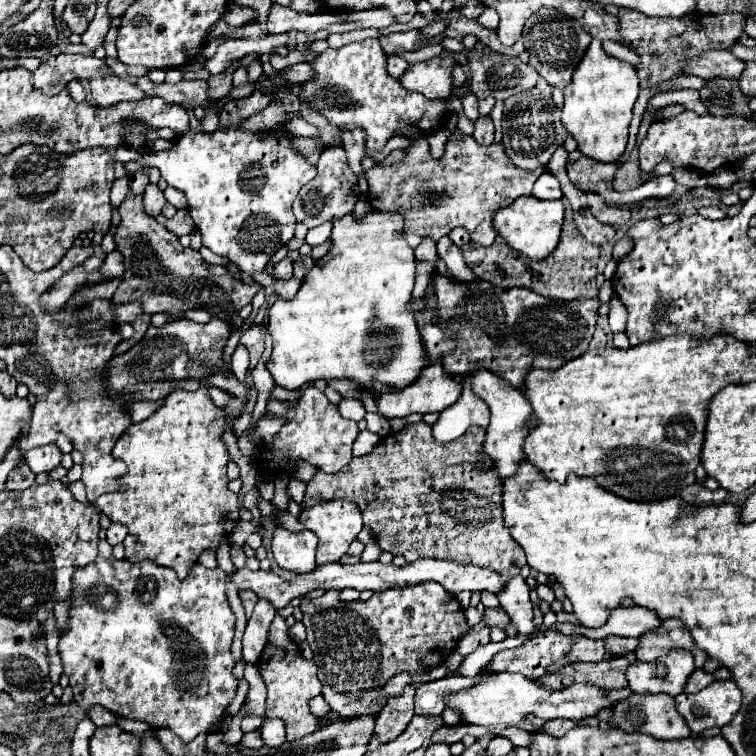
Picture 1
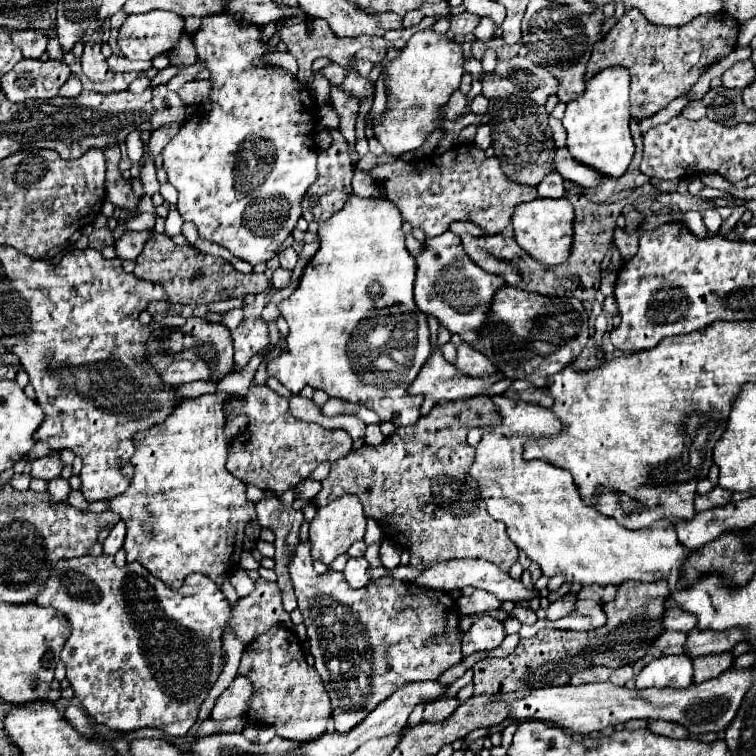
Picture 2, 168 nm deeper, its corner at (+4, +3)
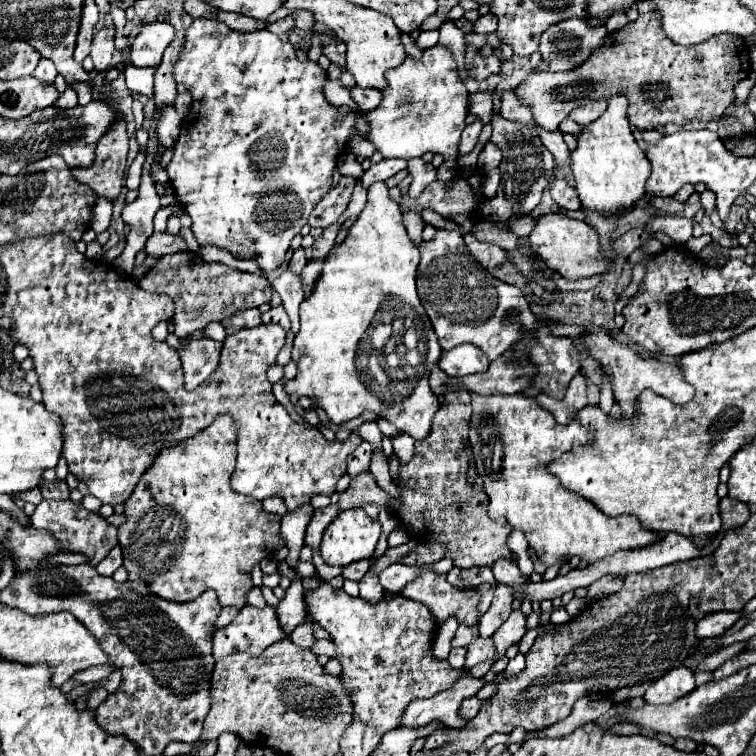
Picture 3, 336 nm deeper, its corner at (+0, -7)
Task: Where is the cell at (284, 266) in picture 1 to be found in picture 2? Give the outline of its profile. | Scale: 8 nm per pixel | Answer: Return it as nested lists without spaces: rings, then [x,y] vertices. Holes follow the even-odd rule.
[[[292,246],[286,248],[286,250],[282,250],[282,252],[278,254],[278,258],[280,258],[280,266],[286,268],[286,270],[292,270],[292,268],[296,266],[296,262],[298,262],[298,254],[294,252]]]

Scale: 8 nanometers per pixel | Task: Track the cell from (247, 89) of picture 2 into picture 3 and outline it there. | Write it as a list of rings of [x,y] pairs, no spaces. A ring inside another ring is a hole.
[[[196,18],[192,26],[186,30],[184,36],[184,48],[180,52],[180,60],[174,68],[174,78],[178,84],[184,84],[190,94],[194,96],[190,114],[182,120],[180,136],[174,146],[174,156],[168,166],[170,182],[174,186],[174,192],[178,196],[178,202],[186,210],[186,214],[192,218],[192,232],[200,246],[216,246],[222,250],[228,250],[236,258],[256,258],[258,266],[268,274],[282,266],[286,250],[290,248],[290,242],[296,234],[300,234],[300,228],[308,222],[308,216],[312,208],[320,202],[320,198],[332,188],[332,170],[336,166],[338,154],[344,152],[348,136],[352,134],[352,128],[356,128],[360,134],[366,134],[366,120],[360,116],[358,110],[352,110],[346,118],[338,118],[338,108],[332,106],[324,94],[322,86],[326,80],[326,70],[322,70],[316,62],[300,62],[294,54],[294,48],[290,42],[282,42],[278,34],[272,34],[270,30],[256,30],[256,32],[236,32],[228,28],[226,24],[210,18]]]

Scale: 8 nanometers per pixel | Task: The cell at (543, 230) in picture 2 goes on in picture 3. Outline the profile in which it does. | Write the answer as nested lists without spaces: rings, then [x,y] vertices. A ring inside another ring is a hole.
[[[548,212],[536,220],[536,226],[528,238],[530,238],[530,246],[534,254],[542,262],[546,262],[550,270],[558,272],[566,280],[578,280],[578,278],[602,274],[608,268],[608,262],[602,258],[600,248],[598,248],[596,230],[582,220],[568,218],[560,212]]]

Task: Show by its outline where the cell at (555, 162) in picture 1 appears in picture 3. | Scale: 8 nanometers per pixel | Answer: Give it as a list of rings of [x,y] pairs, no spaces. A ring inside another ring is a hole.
[[[650,12],[608,34],[602,48],[598,48],[590,60],[576,70],[530,72],[526,80],[514,88],[514,94],[532,110],[536,124],[550,132],[558,130],[558,124],[570,114],[570,110],[588,100],[624,94],[630,102],[628,118],[632,126],[672,134],[678,130],[702,130],[710,120],[720,118],[734,100],[732,88],[748,76],[748,70],[748,46],[740,36],[718,34],[702,44],[680,46],[666,38],[660,28],[660,16]]]

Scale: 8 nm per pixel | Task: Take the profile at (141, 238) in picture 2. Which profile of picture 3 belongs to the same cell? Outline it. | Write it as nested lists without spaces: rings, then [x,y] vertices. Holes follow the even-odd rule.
[[[154,232],[144,246],[144,252],[152,258],[158,258],[164,254],[174,254],[174,252],[184,252],[184,250],[186,250],[184,240],[180,236],[168,234],[168,232]]]

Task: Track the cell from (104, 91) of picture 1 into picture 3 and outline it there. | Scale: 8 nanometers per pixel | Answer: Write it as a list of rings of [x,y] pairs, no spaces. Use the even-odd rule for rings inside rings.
[[[102,28],[94,36],[92,52],[90,52],[96,72],[106,72],[110,68],[112,52],[114,52],[114,30],[112,28]]]

